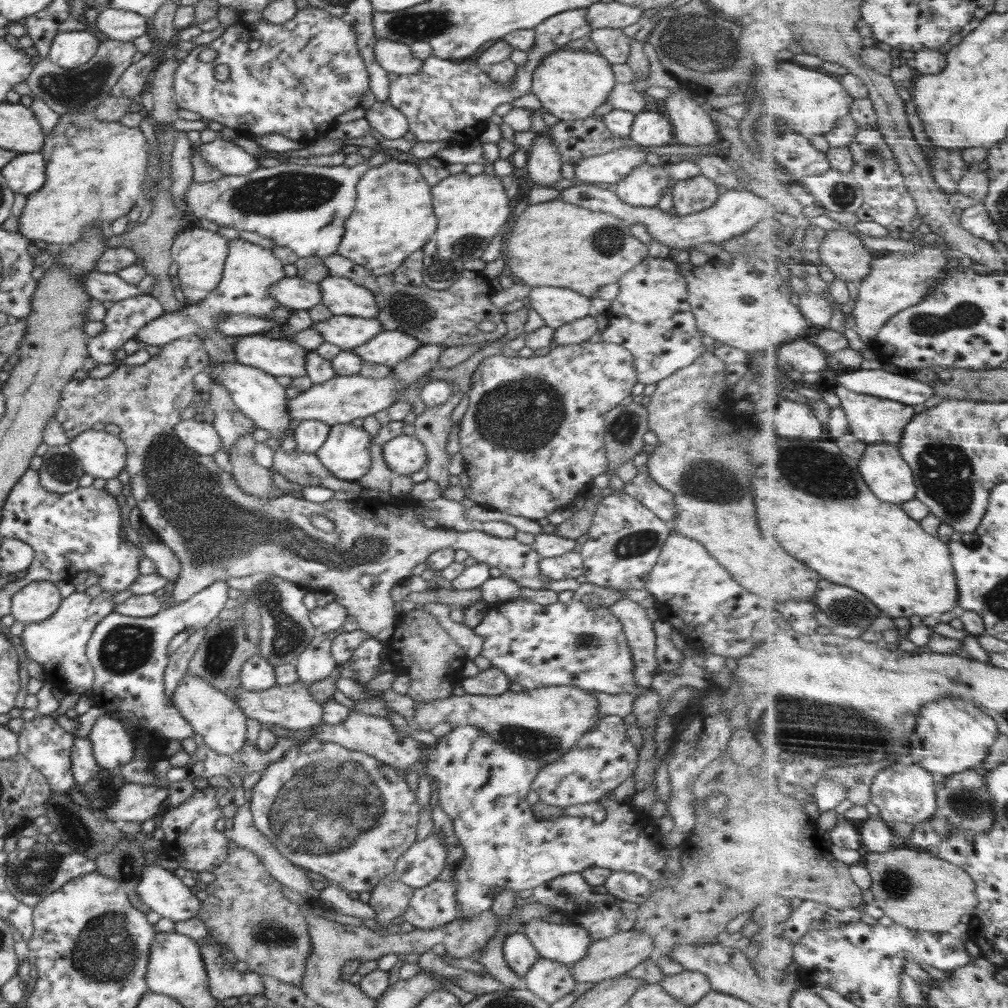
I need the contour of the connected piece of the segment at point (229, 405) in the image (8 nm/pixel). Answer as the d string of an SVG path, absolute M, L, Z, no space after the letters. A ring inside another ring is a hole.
M213 378L209 393L210 398L207 402L215 414L211 425L222 441L222 450L229 452L240 437L248 435L249 432L253 433L257 426L236 408L227 390Z

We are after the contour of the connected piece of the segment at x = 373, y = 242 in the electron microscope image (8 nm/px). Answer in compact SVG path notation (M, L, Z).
M388 159L381 166L369 168L358 180L356 193L356 206L354 206L354 212L350 213L350 218L345 222L346 232L342 236L337 253L362 265L374 276L393 273L407 256L417 250L422 250L434 238L438 222L432 207L431 188L421 177L416 166Z

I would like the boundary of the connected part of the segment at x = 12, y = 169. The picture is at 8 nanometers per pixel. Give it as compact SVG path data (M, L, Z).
M20 153L10 160L1 174L8 182L10 191L25 197L38 193L46 182L46 160L39 153Z

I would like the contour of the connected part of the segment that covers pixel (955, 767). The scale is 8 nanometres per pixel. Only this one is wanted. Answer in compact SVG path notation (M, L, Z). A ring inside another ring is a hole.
M940 698L922 710L918 732L912 735L910 760L932 773L952 776L982 764L992 752L1001 726L972 702Z

